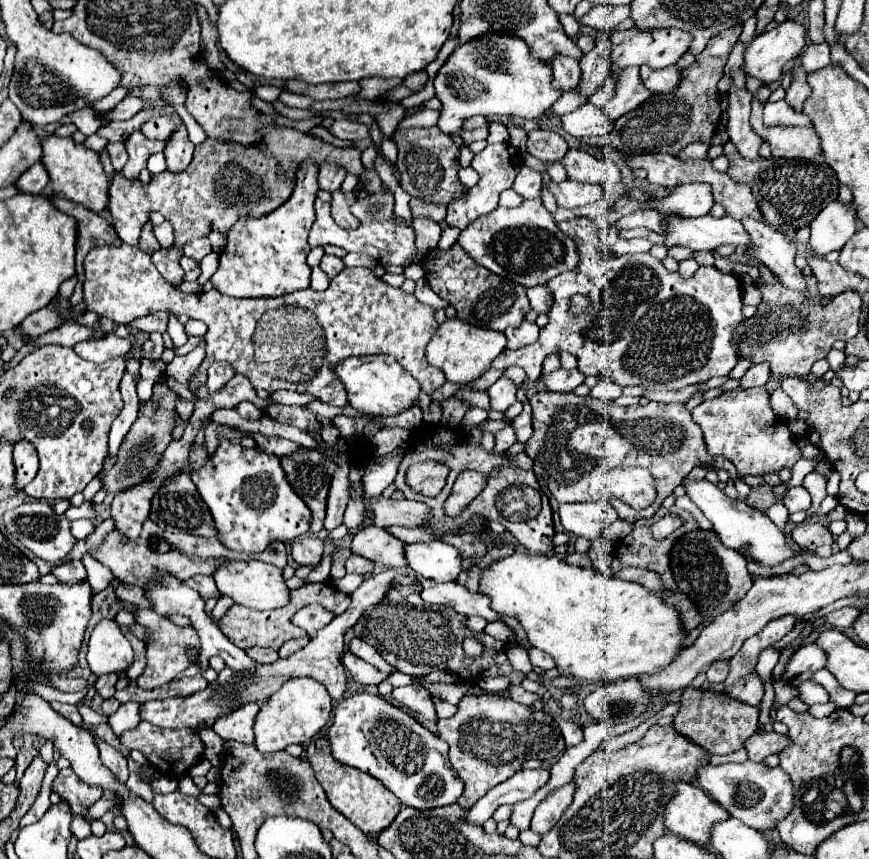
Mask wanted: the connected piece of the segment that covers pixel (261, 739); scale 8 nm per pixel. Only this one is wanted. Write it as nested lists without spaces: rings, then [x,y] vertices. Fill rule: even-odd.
[[[308,676],[290,678],[260,708],[256,716],[256,724],[254,724],[254,732],[256,732],[254,744],[260,752],[272,754],[272,752],[284,750],[288,744],[310,742],[326,726],[330,712],[332,712],[332,698],[318,680]]]

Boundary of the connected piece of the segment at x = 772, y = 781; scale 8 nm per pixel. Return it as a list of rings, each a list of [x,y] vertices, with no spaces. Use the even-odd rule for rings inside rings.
[[[730,762],[730,764],[702,764],[698,768],[698,784],[708,792],[722,808],[730,812],[730,816],[740,818],[744,824],[766,830],[774,828],[776,820],[782,820],[788,810],[792,810],[792,782],[788,782],[788,774],[780,768],[770,768],[764,762]]]

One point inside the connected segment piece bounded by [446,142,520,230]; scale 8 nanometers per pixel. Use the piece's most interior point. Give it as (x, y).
(497, 164)

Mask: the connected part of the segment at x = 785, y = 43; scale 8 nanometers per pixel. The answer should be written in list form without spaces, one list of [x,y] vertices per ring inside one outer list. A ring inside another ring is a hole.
[[[786,20],[778,28],[754,38],[744,52],[744,74],[772,84],[782,78],[784,66],[798,58],[806,44],[806,30],[796,20]]]

